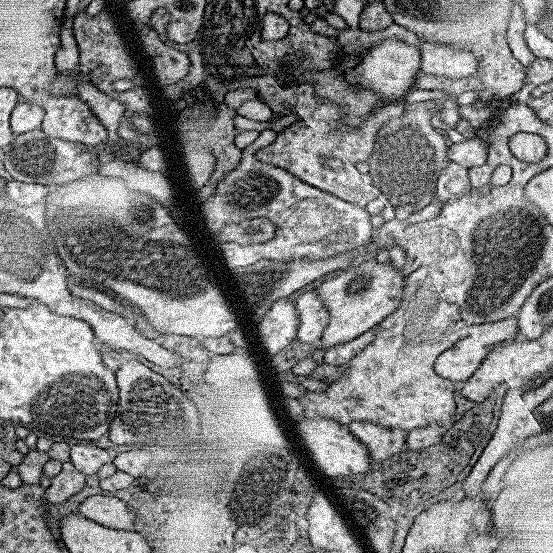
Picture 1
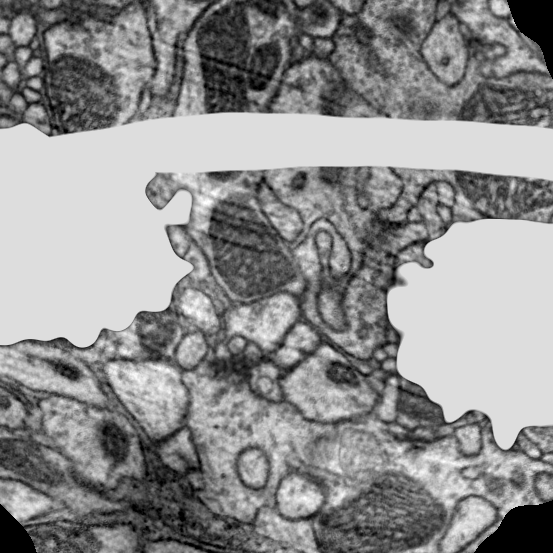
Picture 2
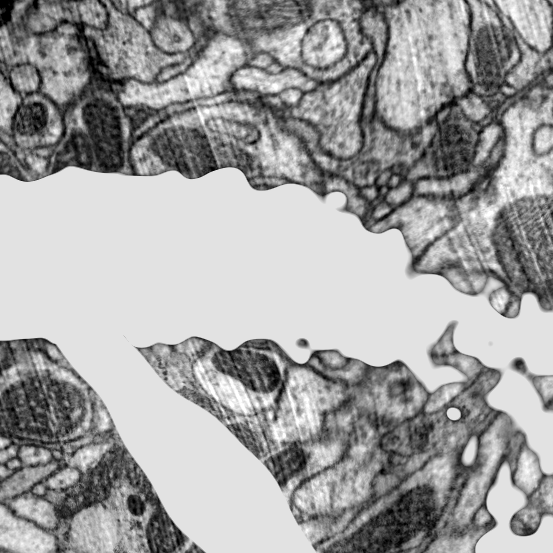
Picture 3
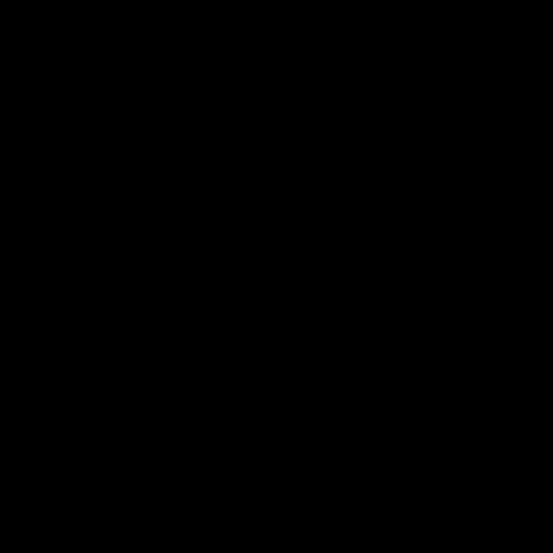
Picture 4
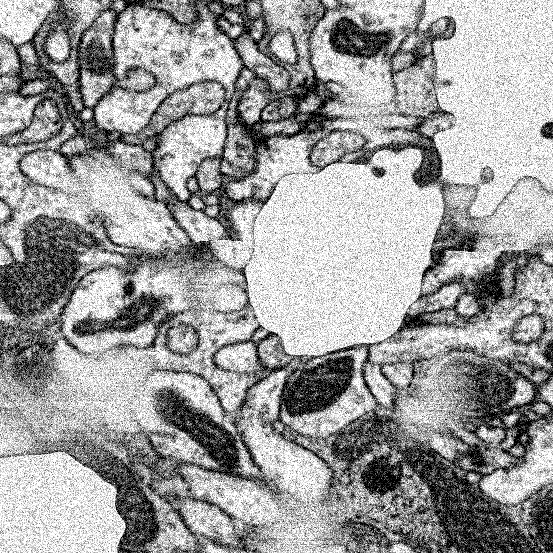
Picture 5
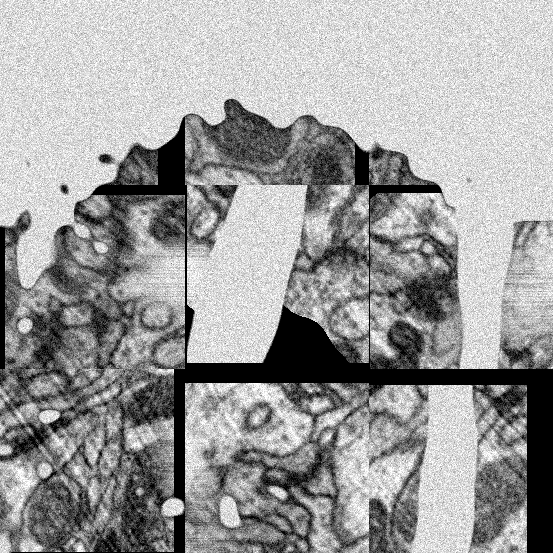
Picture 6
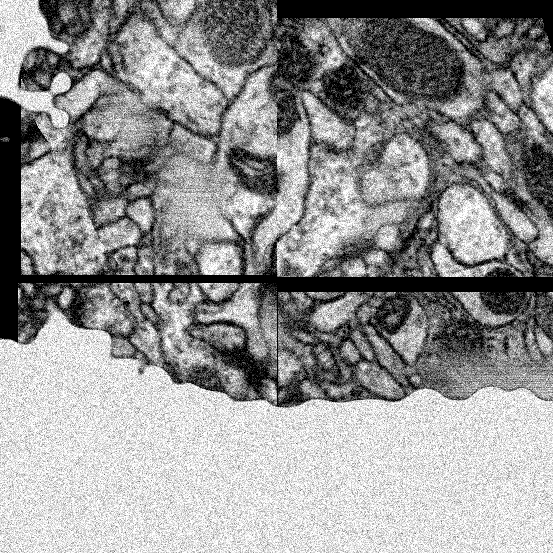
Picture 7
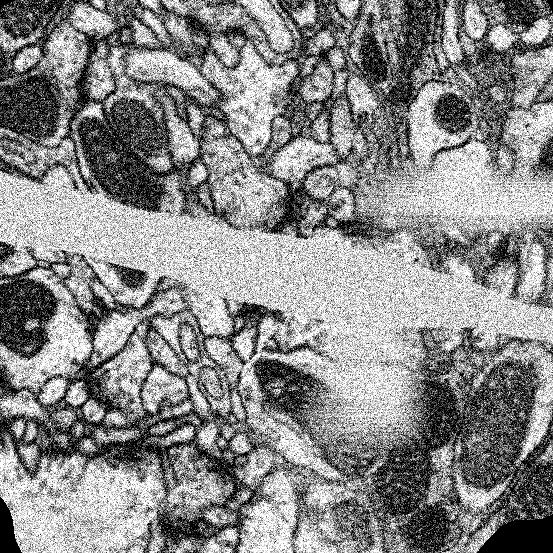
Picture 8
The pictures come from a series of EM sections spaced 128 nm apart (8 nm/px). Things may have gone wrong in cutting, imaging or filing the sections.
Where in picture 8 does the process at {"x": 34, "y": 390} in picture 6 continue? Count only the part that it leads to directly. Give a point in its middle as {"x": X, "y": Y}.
{"x": 143, "y": 65}

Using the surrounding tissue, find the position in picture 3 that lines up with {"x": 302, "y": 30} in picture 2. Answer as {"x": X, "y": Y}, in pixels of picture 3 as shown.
{"x": 109, "y": 142}

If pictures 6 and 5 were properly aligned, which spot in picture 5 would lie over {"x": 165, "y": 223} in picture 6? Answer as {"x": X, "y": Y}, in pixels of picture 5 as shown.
{"x": 189, "y": 256}

